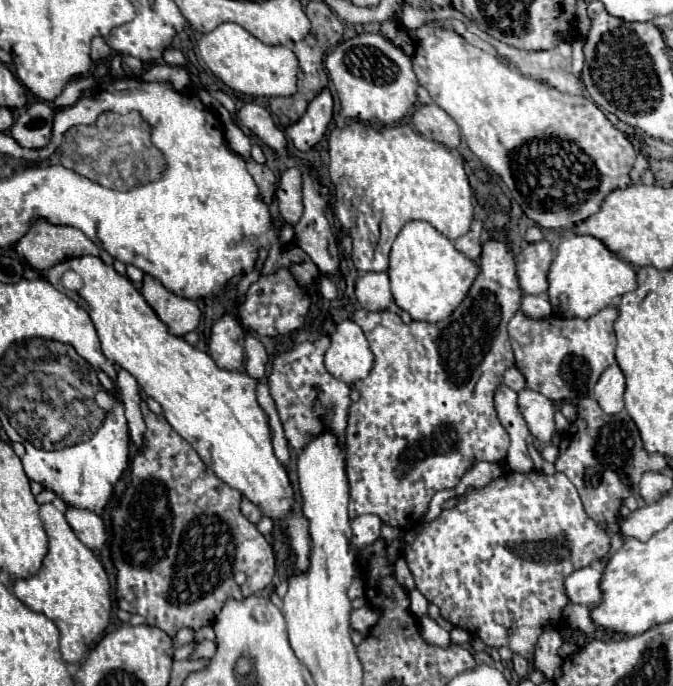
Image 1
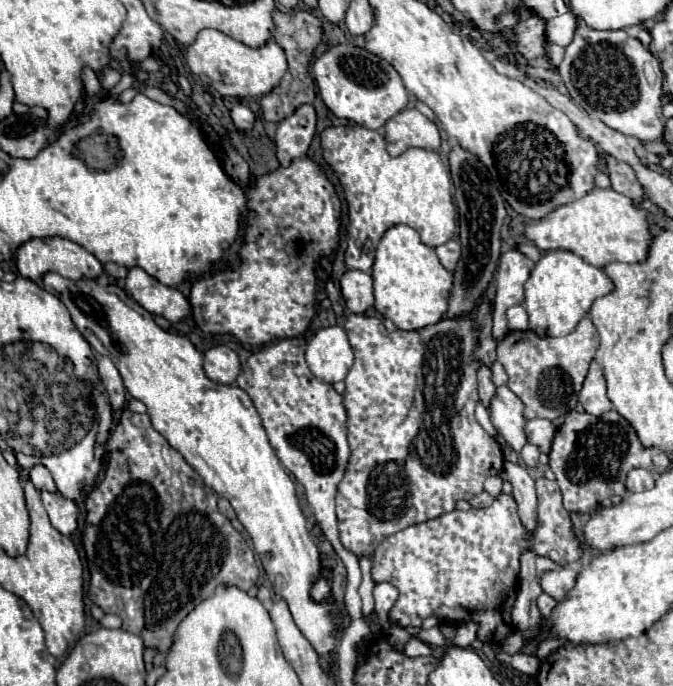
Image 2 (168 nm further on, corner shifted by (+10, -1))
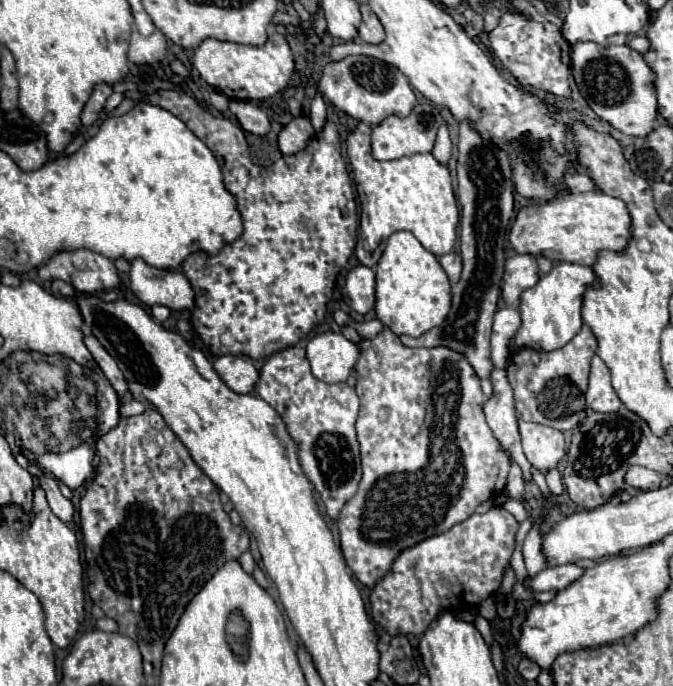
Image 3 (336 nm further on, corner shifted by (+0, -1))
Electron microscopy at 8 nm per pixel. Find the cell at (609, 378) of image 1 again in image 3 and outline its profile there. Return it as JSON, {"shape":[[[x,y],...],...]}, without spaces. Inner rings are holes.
{"shape":[[[594,355],[594,359],[592,359],[592,371],[590,371],[590,383],[588,383],[588,391],[586,391],[586,403],[598,413],[612,413],[612,411],[618,411],[620,405],[622,405],[618,395],[612,389],[610,371],[598,355]]]}

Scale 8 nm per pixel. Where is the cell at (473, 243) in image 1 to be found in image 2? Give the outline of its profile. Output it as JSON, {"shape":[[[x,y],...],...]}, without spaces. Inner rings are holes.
{"shape":[[[450,239],[448,243],[444,243],[444,245],[436,247],[434,251],[436,251],[436,255],[438,255],[440,263],[444,265],[444,269],[454,271],[456,263],[458,263],[458,259],[460,259],[460,243],[458,243],[458,241],[454,241],[454,239]]]}

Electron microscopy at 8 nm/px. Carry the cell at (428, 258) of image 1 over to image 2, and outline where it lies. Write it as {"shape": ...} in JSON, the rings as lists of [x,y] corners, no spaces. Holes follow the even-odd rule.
{"shape":[[[408,225],[390,227],[378,247],[372,265],[374,279],[374,309],[392,319],[392,323],[402,331],[416,331],[434,325],[442,319],[448,309],[448,295],[452,289],[452,273],[440,267],[432,247],[424,245],[418,233]]]}

